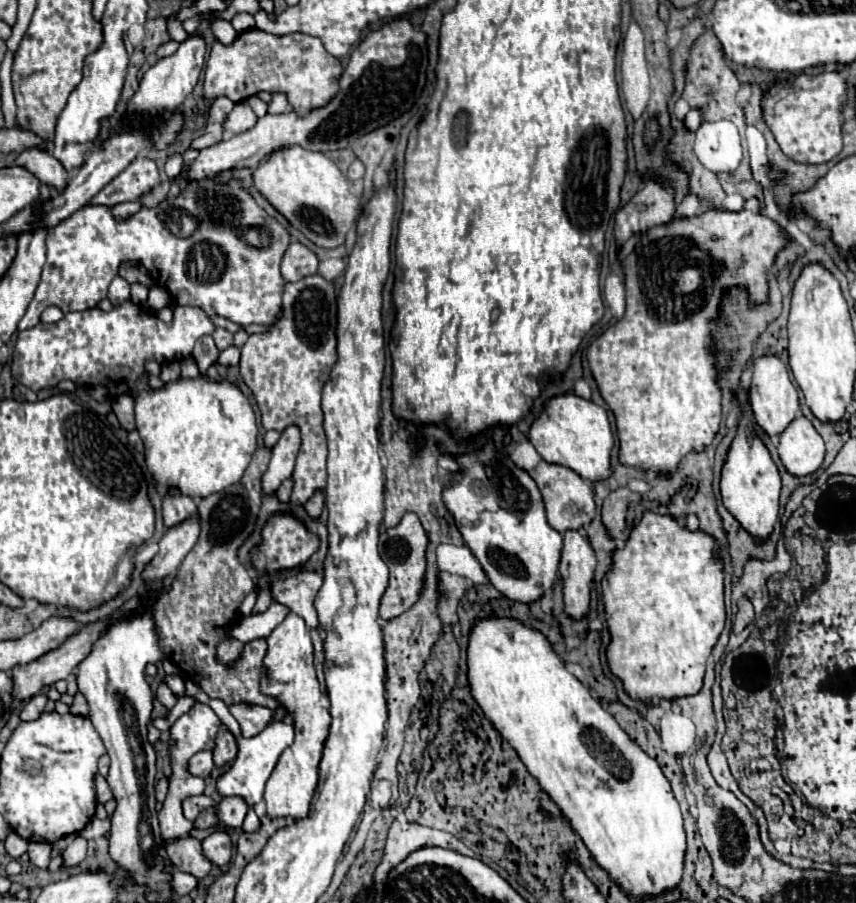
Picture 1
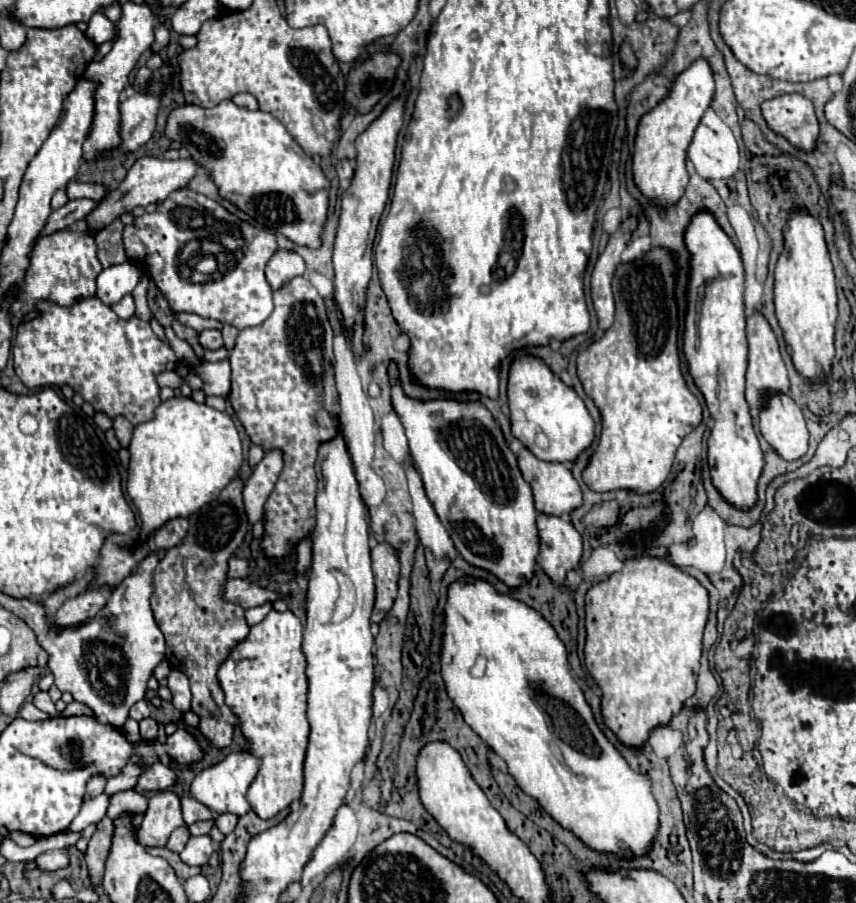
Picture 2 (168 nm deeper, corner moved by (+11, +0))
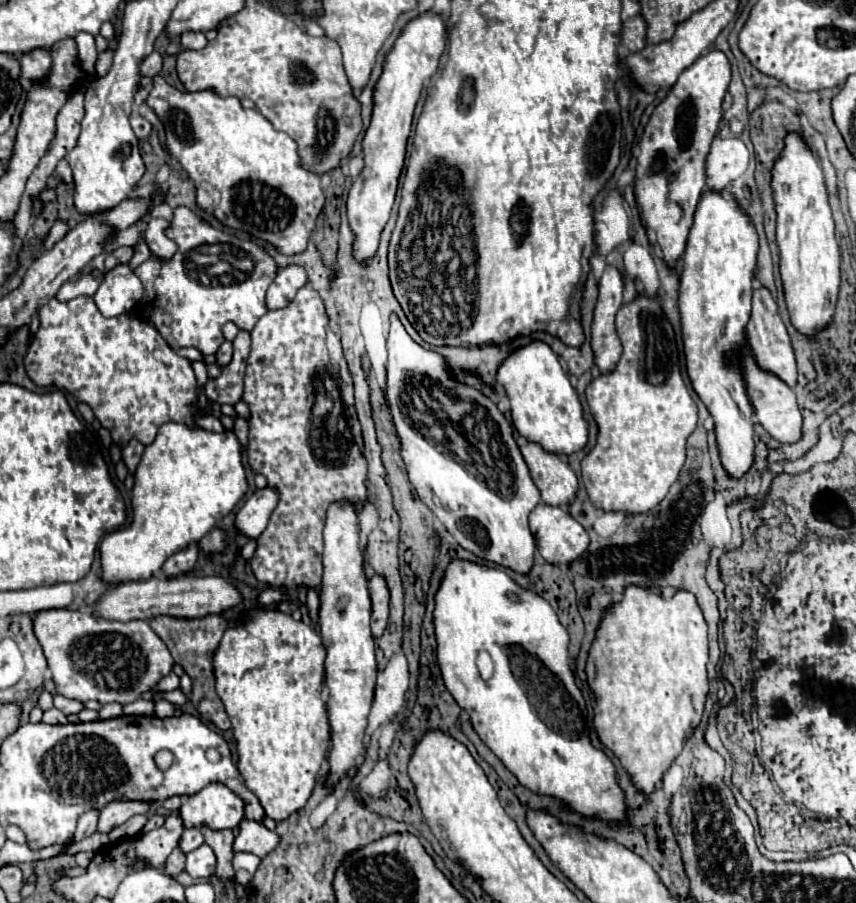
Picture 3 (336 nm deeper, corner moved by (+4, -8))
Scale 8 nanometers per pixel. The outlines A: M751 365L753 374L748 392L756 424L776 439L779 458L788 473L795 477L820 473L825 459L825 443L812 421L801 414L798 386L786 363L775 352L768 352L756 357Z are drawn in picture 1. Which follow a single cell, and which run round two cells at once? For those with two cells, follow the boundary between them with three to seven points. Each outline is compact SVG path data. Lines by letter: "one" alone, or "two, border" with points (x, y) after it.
A: two, border (801, 415), (796, 416), (775, 438)

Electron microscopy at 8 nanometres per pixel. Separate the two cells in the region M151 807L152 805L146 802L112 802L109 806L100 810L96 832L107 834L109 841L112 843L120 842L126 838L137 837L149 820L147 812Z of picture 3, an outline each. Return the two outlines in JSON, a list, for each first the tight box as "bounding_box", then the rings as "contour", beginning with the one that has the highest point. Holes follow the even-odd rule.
[{"bounding_box":[96,802,152,833],"contour":[[[112,802],[100,810],[96,832],[110,833],[134,815],[147,815],[151,807],[152,805],[146,802]]]},{"bounding_box":[107,815,149,842],"contour":[[[134,815],[128,819],[128,821],[125,821],[125,823],[122,823],[122,825],[119,825],[118,827],[115,827],[113,831],[110,831],[110,833],[107,833],[107,836],[109,837],[110,842],[120,842],[121,840],[125,840],[126,838],[134,838],[139,836],[142,831],[142,828],[146,823],[148,822],[149,818],[147,818],[147,815]]]}]

